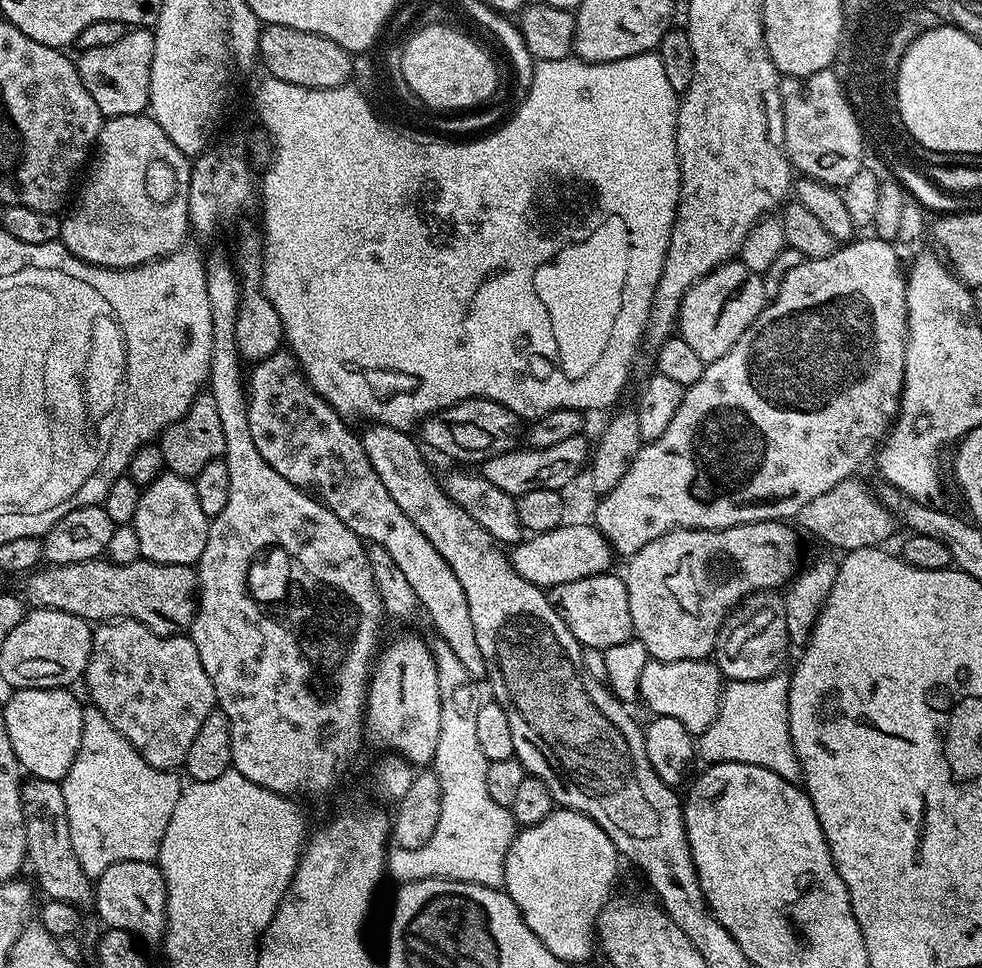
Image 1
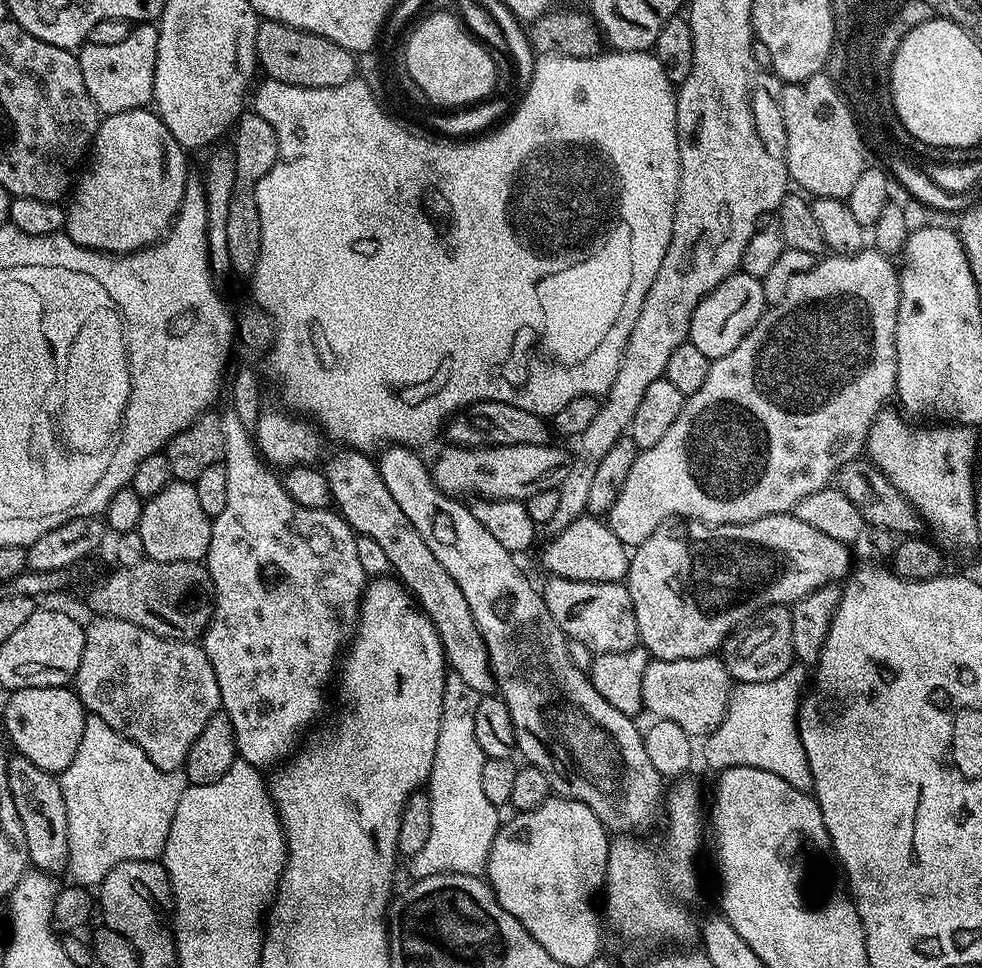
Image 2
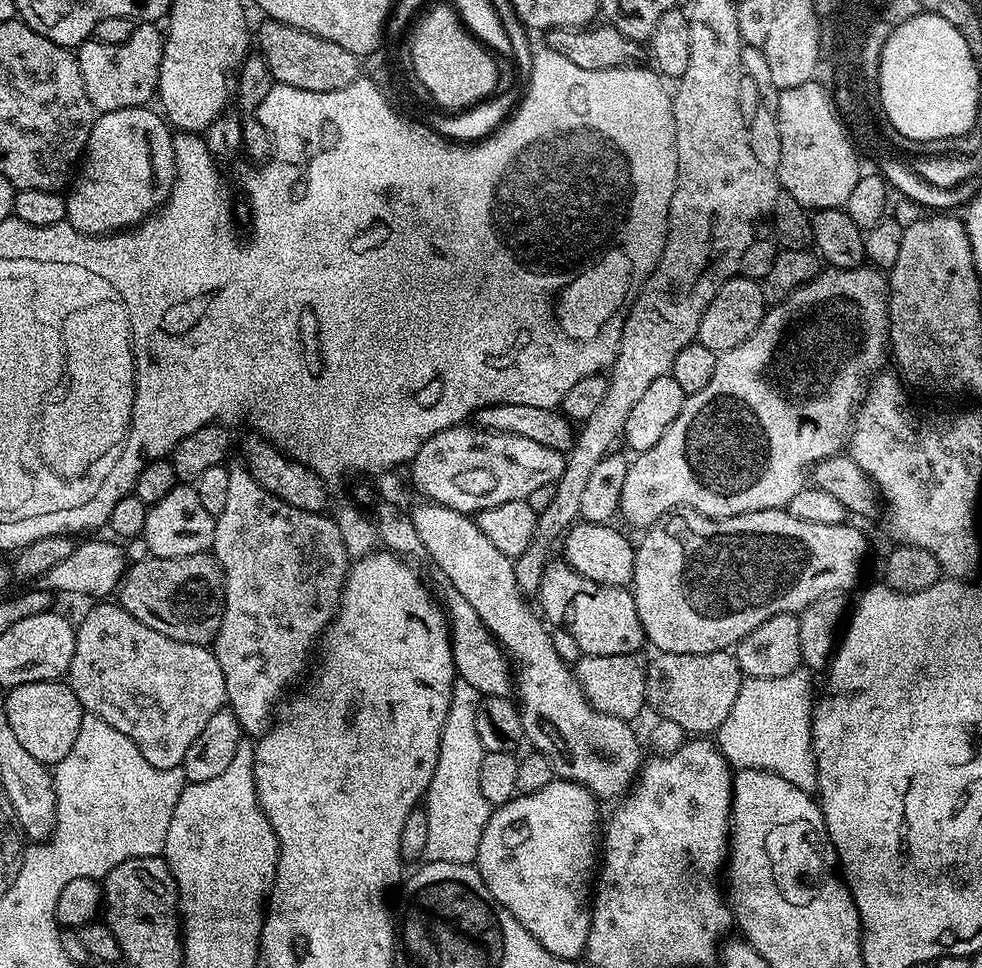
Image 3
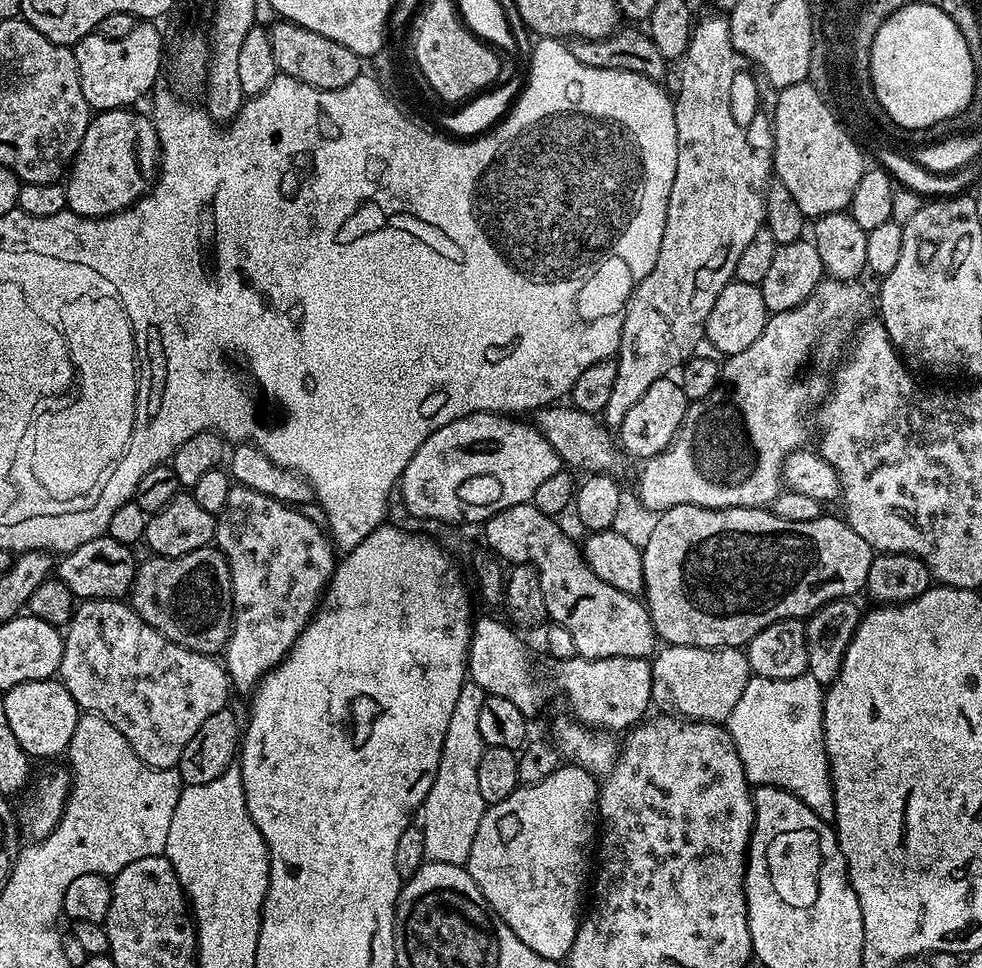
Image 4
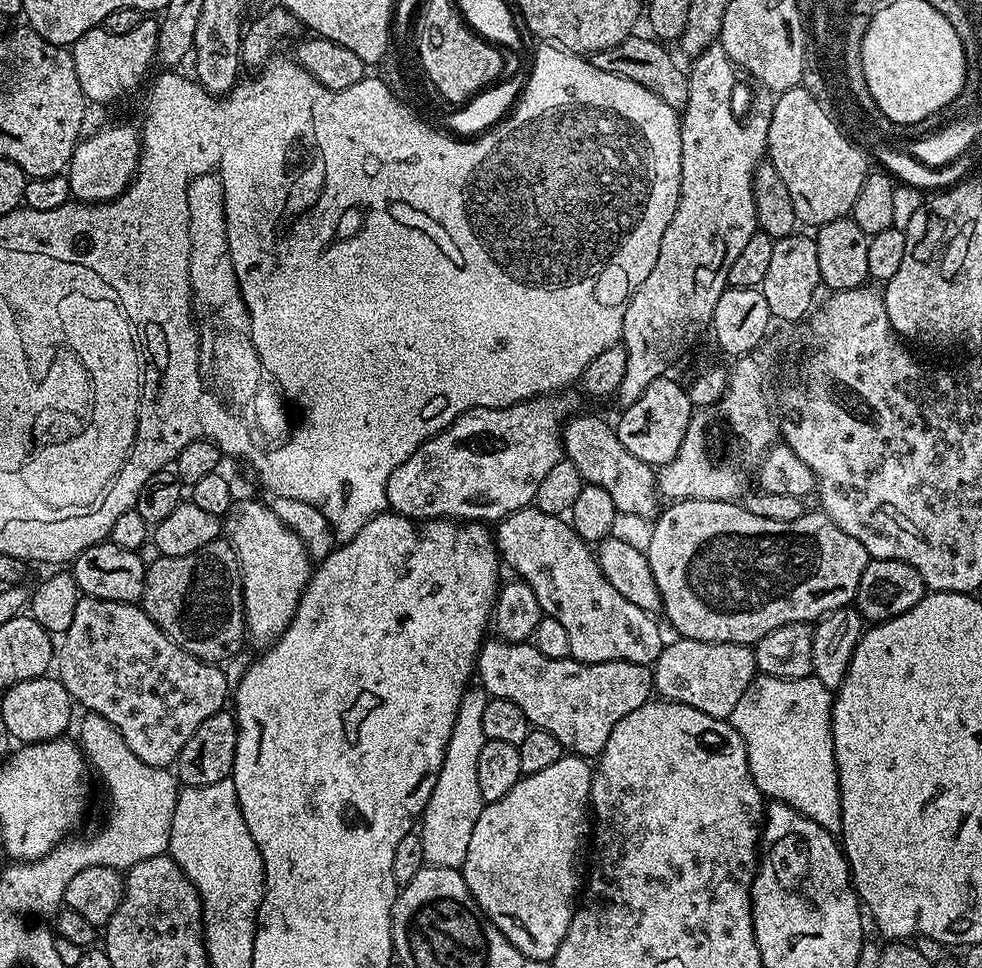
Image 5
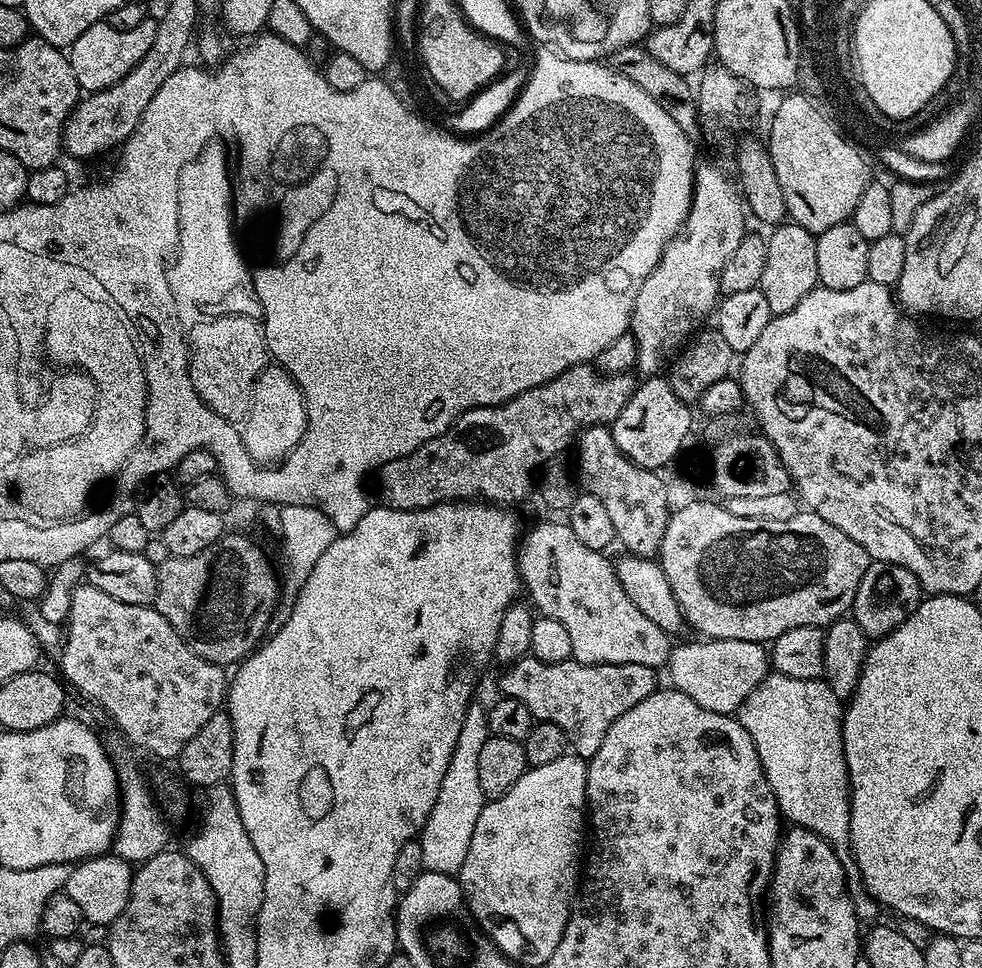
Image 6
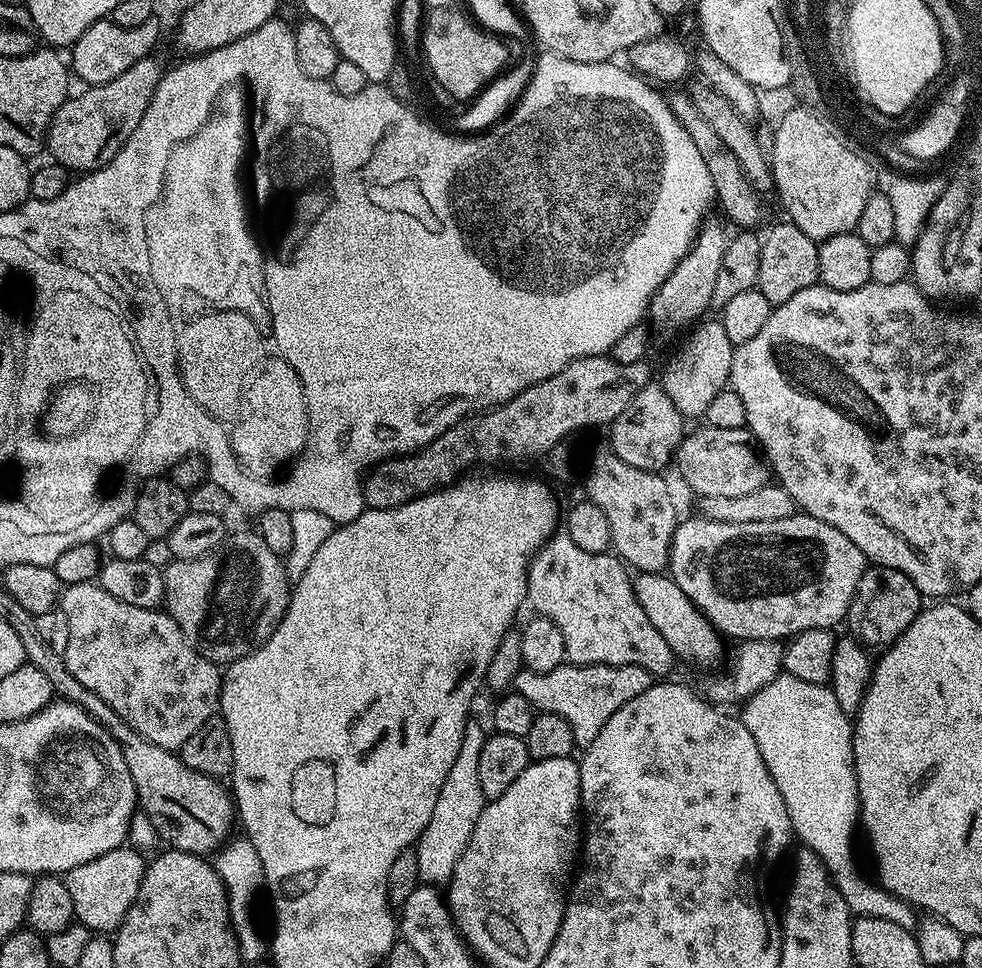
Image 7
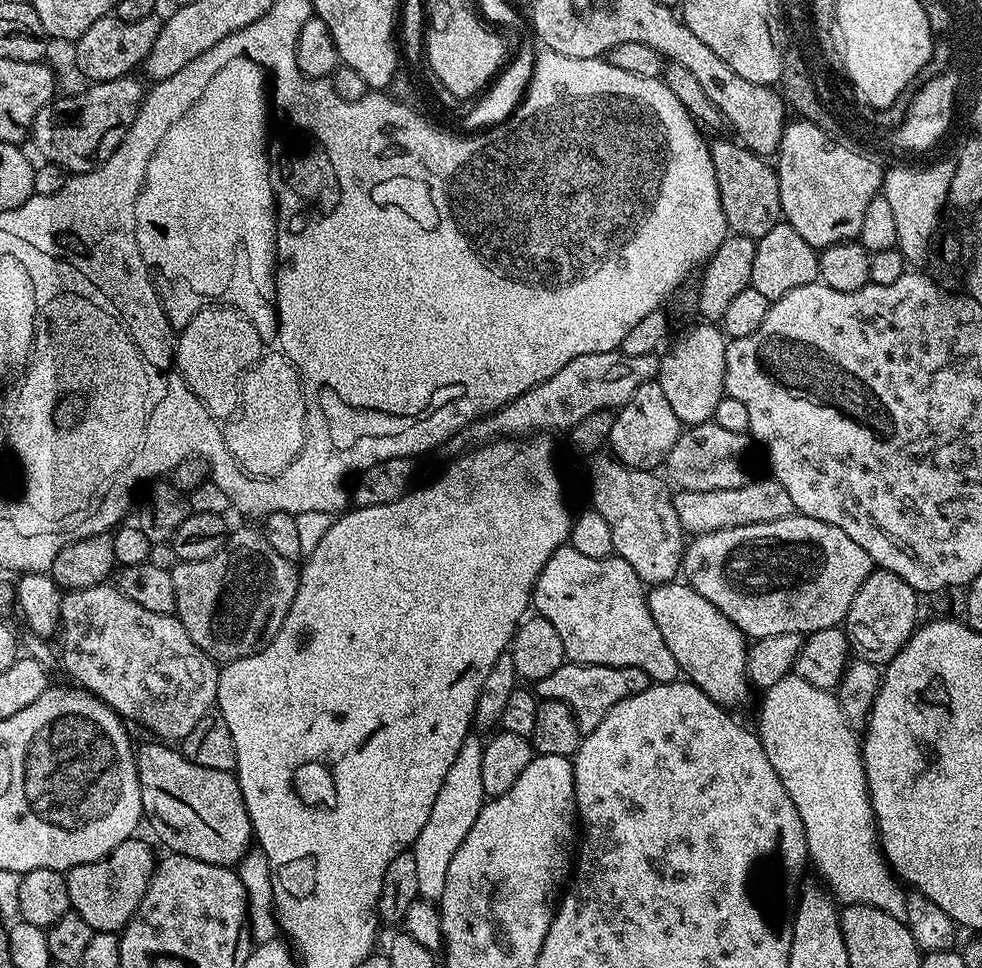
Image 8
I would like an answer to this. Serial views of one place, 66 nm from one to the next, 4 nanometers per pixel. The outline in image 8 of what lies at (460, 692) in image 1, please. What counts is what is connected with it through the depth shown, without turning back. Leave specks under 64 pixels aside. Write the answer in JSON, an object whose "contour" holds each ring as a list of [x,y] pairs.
{"contour":[[[469,734],[464,739],[462,750],[458,750],[458,758],[446,773],[446,782],[442,782],[442,790],[438,790],[438,798],[434,798],[434,810],[430,810],[430,818],[426,818],[426,826],[418,834],[410,851],[417,867],[419,899],[429,902],[439,902],[442,890],[446,887],[446,874],[450,870],[450,861],[458,854],[458,846],[470,834],[470,826],[478,818],[486,803],[484,787],[482,786],[482,754],[484,744]]]}

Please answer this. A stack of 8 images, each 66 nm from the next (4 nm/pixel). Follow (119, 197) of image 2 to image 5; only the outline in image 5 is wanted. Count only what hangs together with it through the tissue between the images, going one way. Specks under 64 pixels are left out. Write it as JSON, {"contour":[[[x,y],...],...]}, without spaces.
{"contour":[[[112,124],[109,128],[90,132],[72,151],[66,175],[73,201],[82,204],[105,204],[107,200],[121,196],[136,179],[136,169],[140,166],[141,129],[132,124]]]}

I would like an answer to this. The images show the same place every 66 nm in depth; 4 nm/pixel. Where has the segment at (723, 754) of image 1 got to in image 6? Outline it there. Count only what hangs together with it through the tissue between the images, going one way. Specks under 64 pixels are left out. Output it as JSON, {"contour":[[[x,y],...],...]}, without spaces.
{"contour":[[[772,672],[742,702],[738,710],[740,725],[750,734],[754,746],[758,750],[758,758],[762,762],[762,770],[766,774],[766,782],[770,782],[770,790],[774,790],[774,798],[780,807],[780,815],[793,825],[818,834],[827,844],[835,848],[844,867],[844,876],[848,879],[848,892],[852,895],[852,905],[856,907],[856,917],[862,922],[872,920],[882,912],[880,903],[864,888],[860,881],[860,871],[856,859],[850,852],[850,802],[852,801],[848,787],[848,771],[844,757],[842,742],[842,726],[844,725],[845,705],[830,690],[828,681],[821,678],[786,678],[781,672]]]}

